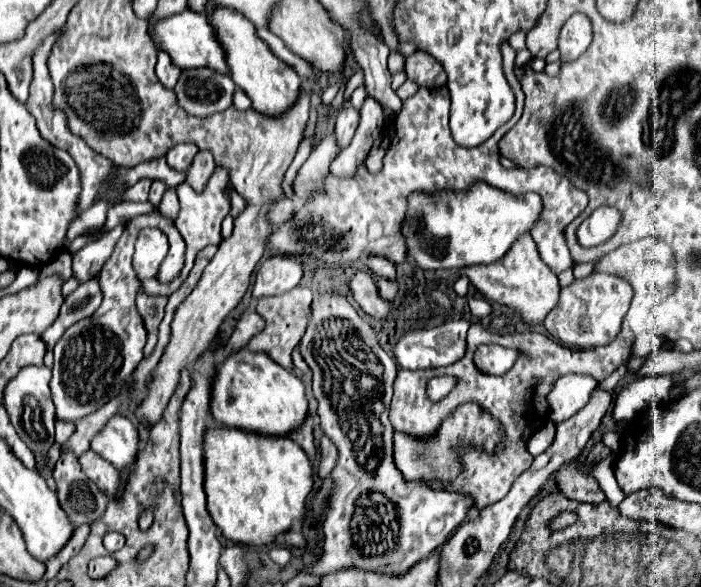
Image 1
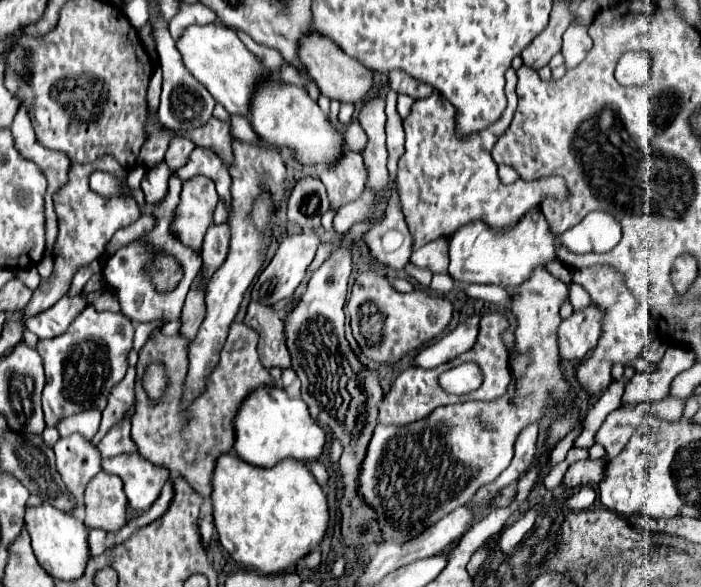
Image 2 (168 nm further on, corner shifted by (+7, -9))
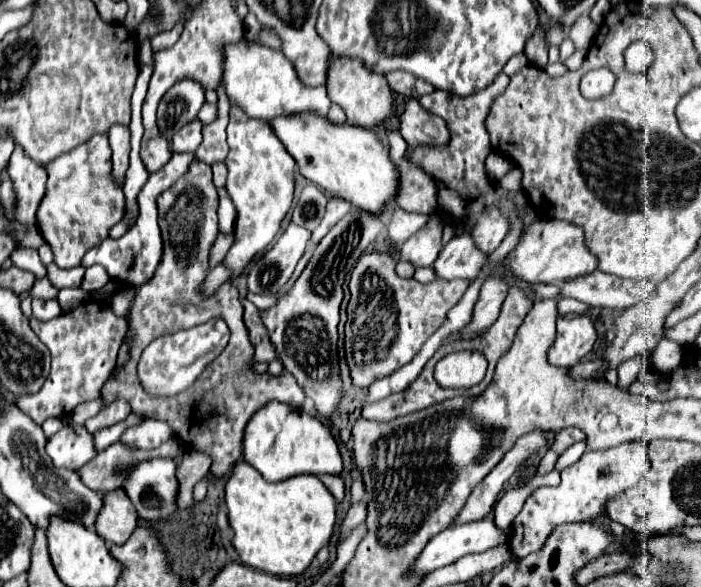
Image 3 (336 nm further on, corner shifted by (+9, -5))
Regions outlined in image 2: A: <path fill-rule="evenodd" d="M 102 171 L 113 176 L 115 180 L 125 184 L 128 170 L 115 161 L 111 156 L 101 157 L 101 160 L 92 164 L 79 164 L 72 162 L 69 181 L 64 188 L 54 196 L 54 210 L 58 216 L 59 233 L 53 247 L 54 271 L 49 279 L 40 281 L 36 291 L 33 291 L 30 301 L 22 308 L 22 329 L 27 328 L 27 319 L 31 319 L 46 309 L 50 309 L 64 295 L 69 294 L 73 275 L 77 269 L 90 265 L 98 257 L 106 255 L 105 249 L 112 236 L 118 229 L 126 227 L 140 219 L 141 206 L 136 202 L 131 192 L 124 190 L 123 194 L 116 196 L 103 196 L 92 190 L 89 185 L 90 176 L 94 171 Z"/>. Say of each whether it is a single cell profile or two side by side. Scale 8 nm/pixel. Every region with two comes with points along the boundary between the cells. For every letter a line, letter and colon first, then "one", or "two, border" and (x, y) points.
A: one

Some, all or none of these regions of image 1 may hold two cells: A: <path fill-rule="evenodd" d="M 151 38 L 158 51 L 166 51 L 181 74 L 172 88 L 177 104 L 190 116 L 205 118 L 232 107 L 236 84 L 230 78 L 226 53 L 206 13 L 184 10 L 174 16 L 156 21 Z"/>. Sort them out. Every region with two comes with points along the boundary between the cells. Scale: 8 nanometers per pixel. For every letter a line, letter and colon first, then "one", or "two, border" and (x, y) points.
A: two, border (180, 69), (182, 67), (211, 67), (229, 75)

